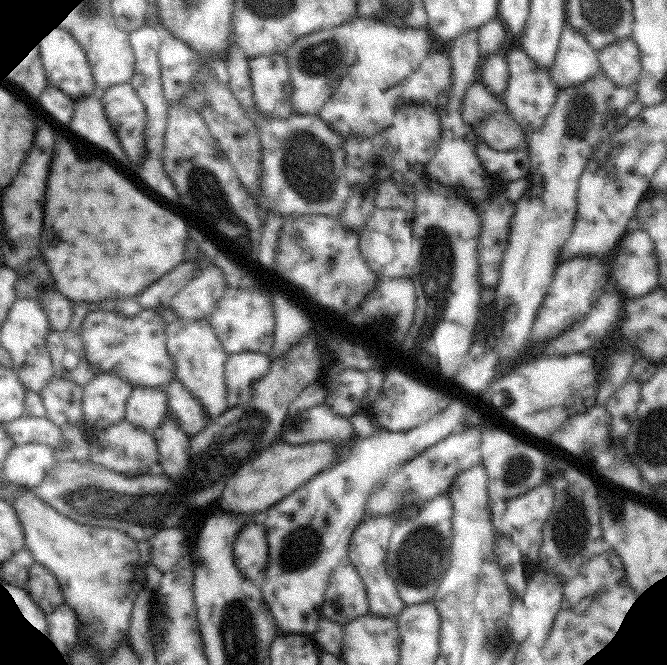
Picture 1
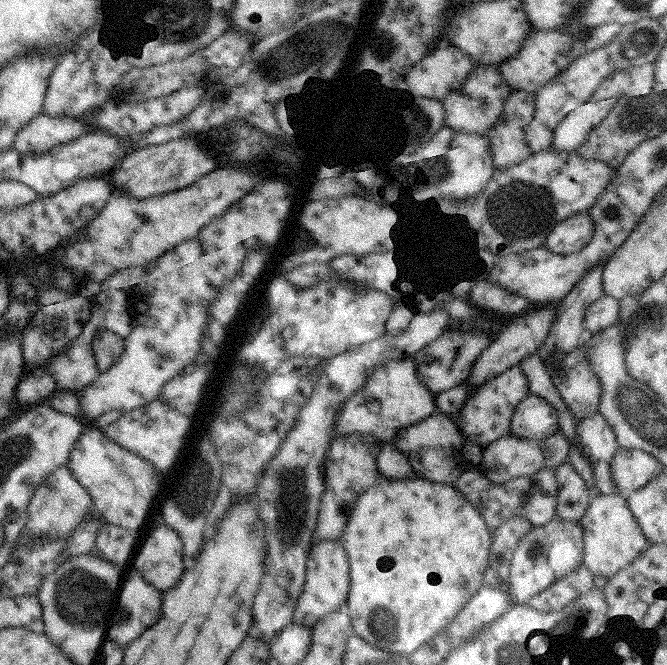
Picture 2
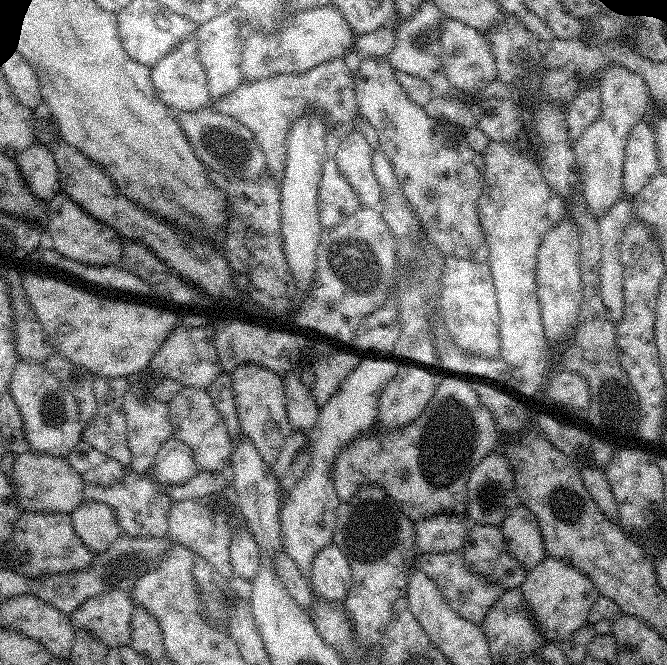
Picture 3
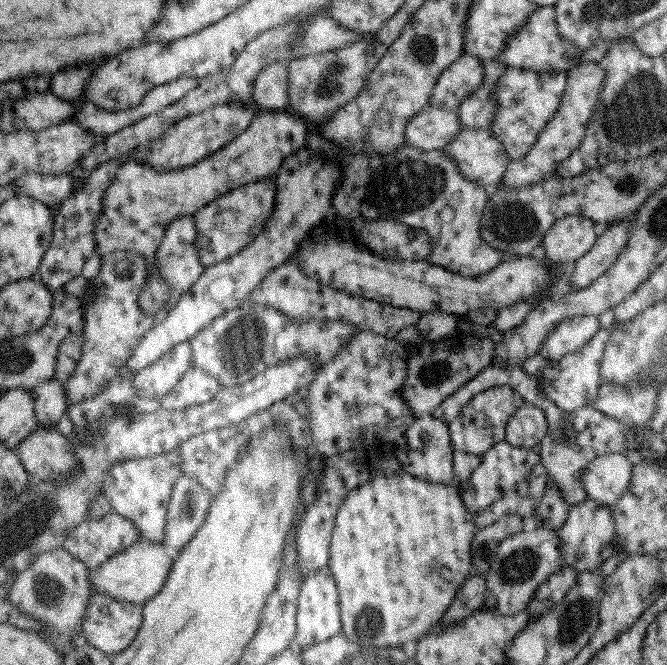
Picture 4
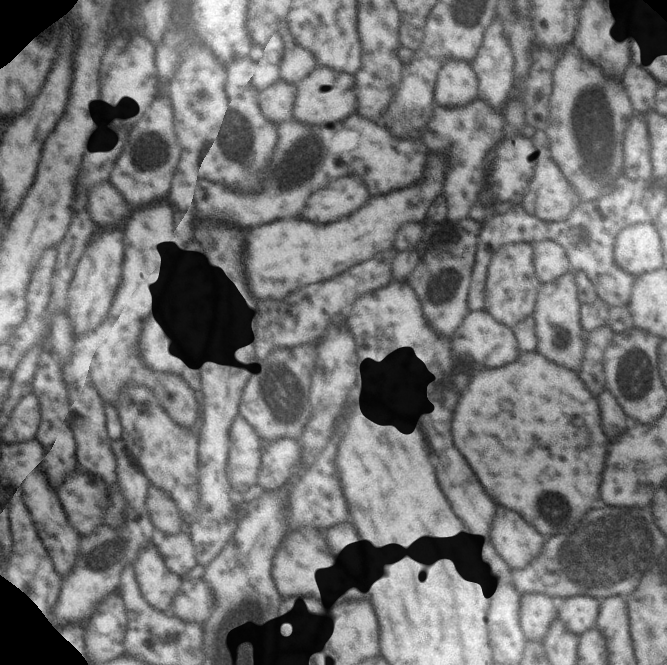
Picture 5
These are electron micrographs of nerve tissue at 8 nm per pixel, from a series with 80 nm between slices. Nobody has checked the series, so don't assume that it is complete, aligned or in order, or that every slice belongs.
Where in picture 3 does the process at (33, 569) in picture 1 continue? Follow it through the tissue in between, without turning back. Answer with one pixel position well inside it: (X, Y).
(145, 638)

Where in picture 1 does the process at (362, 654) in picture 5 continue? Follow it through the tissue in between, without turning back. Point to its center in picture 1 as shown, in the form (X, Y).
(270, 77)

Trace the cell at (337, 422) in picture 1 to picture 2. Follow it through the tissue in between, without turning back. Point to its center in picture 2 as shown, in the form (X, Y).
(408, 175)

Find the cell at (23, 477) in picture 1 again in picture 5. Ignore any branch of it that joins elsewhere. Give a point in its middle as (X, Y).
(639, 250)

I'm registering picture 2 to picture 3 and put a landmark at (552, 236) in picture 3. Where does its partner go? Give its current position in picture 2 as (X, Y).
(144, 181)

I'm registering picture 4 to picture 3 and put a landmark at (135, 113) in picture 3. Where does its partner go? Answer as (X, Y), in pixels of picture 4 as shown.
(195, 601)

